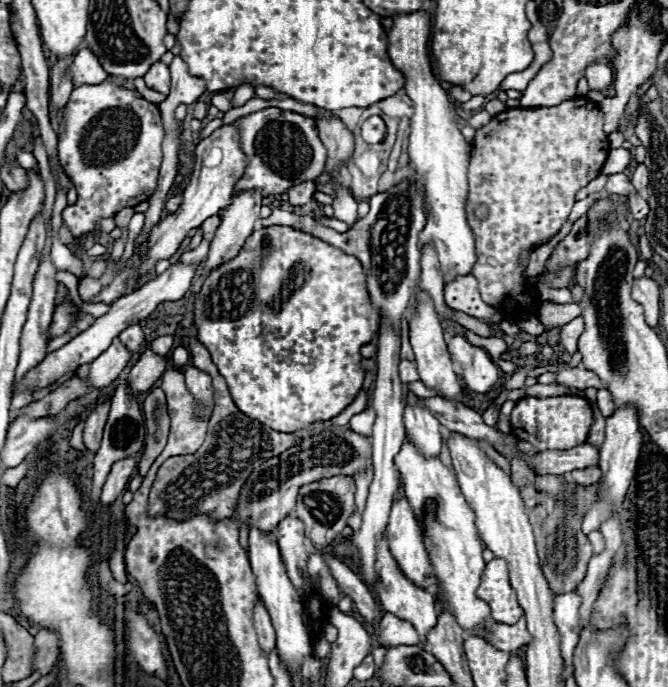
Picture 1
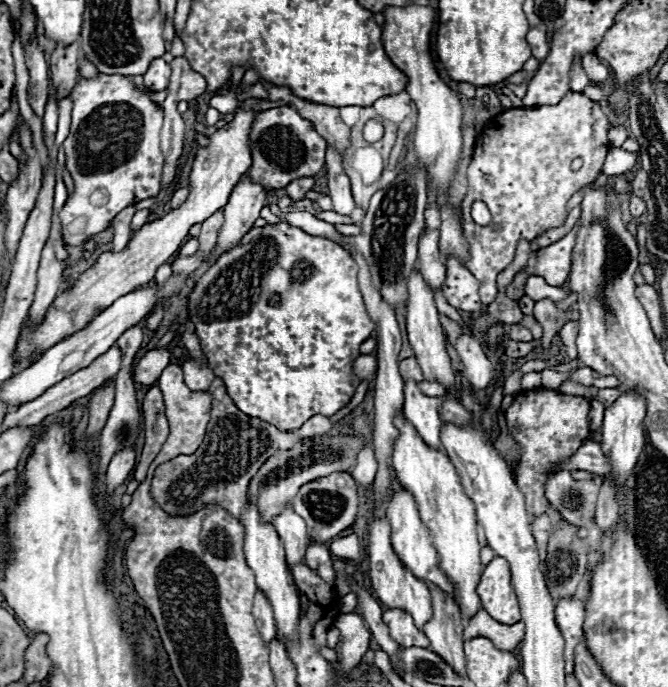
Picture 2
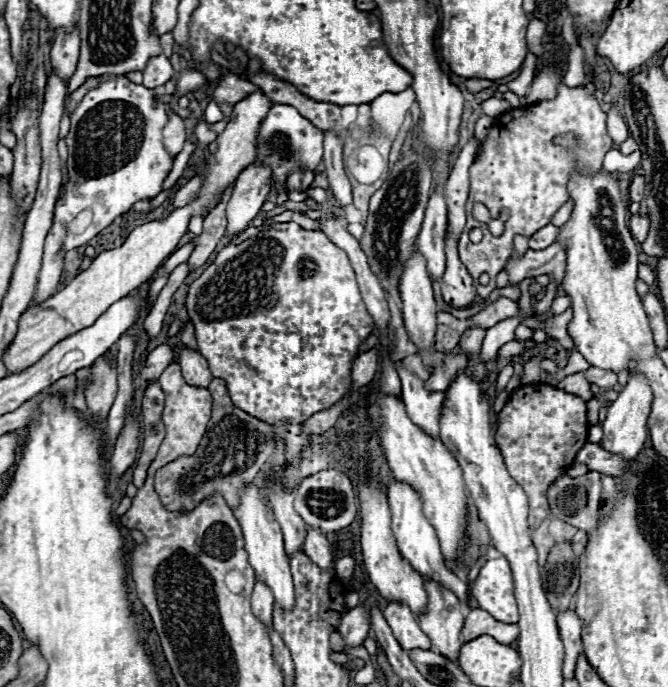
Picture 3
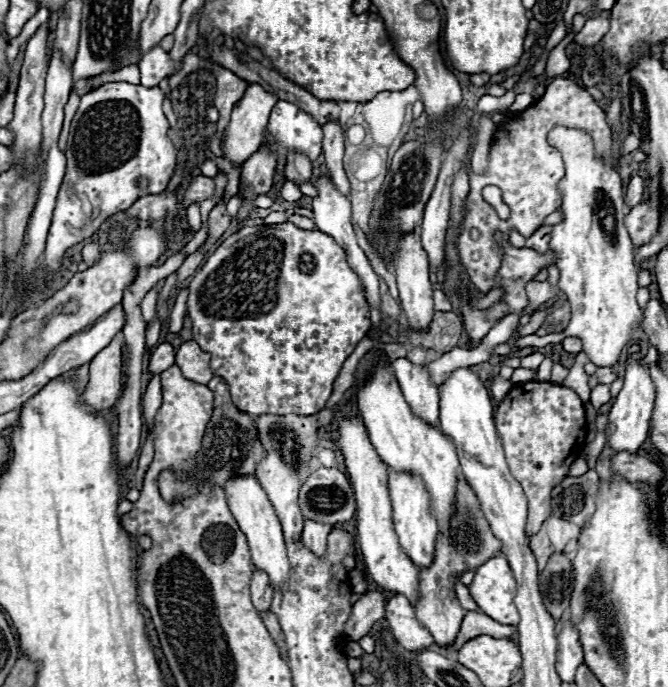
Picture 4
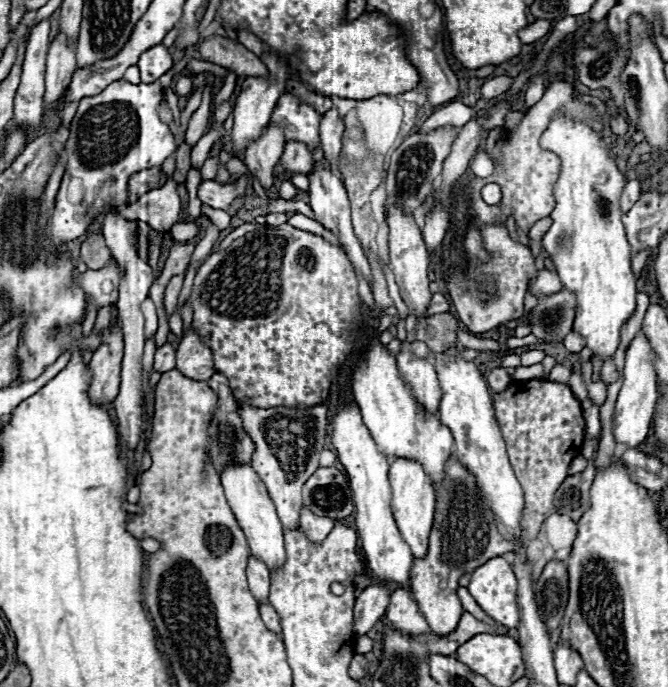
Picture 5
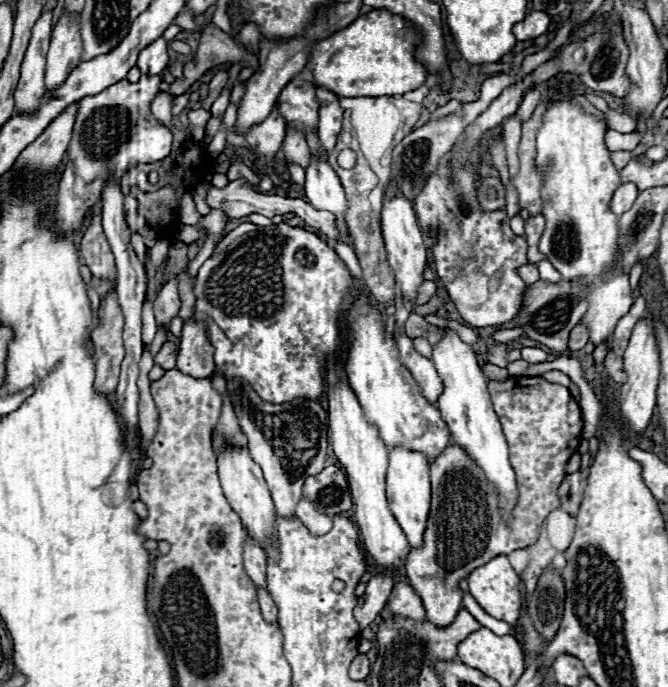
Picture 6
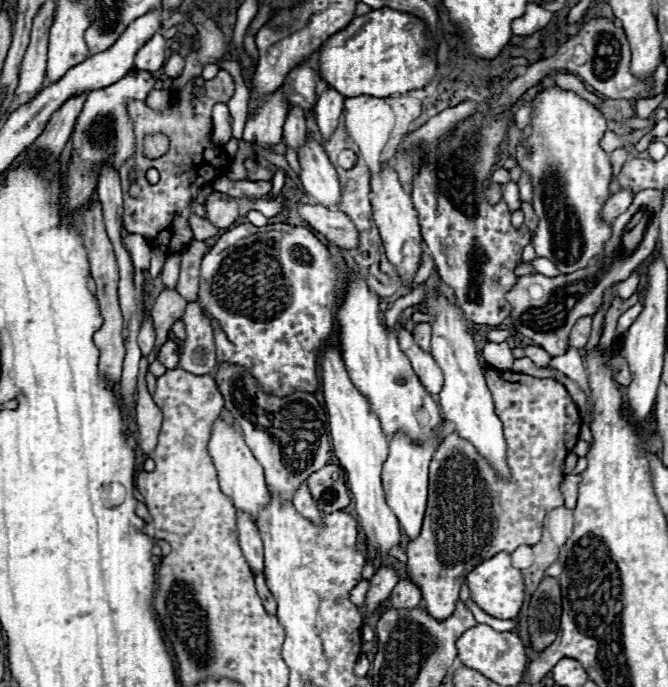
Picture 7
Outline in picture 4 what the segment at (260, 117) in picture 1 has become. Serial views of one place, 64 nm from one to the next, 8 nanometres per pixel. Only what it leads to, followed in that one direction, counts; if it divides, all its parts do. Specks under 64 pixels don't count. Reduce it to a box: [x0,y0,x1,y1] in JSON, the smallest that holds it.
[264,100,322,172]

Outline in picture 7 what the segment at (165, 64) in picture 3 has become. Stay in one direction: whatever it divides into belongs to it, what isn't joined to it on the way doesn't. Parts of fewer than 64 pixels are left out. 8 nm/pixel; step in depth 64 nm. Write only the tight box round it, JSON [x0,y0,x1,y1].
[134,32,164,72]

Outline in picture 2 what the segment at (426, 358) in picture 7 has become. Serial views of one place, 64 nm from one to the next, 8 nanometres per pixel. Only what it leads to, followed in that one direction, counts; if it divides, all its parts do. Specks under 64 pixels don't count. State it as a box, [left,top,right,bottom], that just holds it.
[404,380,446,448]

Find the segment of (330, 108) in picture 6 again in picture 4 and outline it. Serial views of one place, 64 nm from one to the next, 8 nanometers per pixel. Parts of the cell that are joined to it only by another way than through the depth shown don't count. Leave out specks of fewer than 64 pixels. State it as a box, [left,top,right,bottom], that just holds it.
[322,120,350,196]

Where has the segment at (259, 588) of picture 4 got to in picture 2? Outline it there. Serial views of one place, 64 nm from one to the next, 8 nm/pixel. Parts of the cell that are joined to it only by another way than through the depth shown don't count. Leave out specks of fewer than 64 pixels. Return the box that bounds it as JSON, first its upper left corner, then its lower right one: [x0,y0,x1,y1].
[252,590,276,642]

